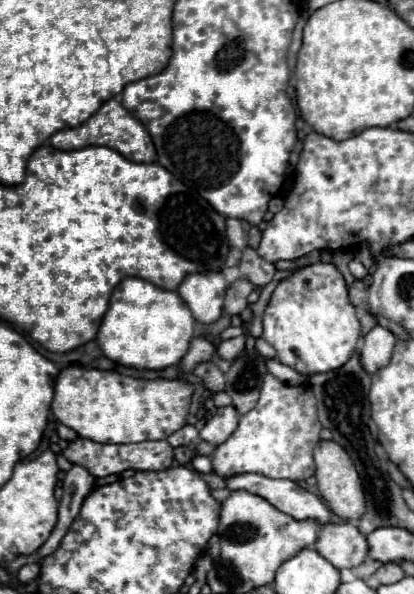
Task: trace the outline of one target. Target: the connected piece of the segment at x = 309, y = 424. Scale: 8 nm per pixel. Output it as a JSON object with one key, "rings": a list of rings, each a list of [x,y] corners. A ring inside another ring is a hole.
{"rings":[[[266,374],[258,404],[240,416],[240,424],[234,434],[212,454],[214,472],[222,478],[256,472],[268,478],[302,482],[314,474],[312,450],[320,440],[320,430],[322,424],[316,416],[314,392],[310,392],[308,386],[282,384],[272,374]]]}

